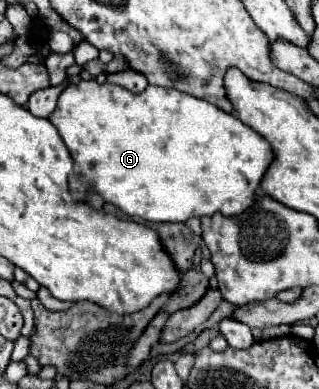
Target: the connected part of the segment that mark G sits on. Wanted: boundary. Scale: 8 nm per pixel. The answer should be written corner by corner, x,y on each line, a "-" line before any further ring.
97,79
91,81
79,81
79,83
71,83
63,89
63,93
59,95
57,107
55,111
49,115
49,121
57,127
59,135
63,137
73,161
75,161
75,171
69,177
69,191
77,201
85,201
91,193
101,195
107,203
115,205
117,209
121,209
123,213
131,215
131,217
141,217
145,221
187,221
191,217
201,217
201,215
213,215
213,213
221,213
223,217
231,217
231,215
239,215
243,213
247,207
251,207
255,195
259,193
259,181
265,173
265,169
269,167
269,161
273,159
273,151
271,145
259,135
255,133
251,127
247,127
245,123
241,123
235,115
221,111
219,107
213,107
211,103
203,101
203,99
193,99
193,95
185,95
183,91
173,91
173,89
165,89
165,87
153,87
147,85
145,91
141,91
141,95
133,95
133,91
125,91
125,87
121,85
113,85
113,83
97,83

